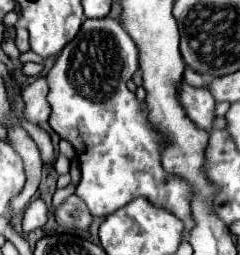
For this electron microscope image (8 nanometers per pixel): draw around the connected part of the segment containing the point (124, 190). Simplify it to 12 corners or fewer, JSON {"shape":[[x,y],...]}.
{"shape":[[85,20],[49,70],[49,126],[93,216],[137,196],[193,226],[161,136],[127,90],[139,52]]}

